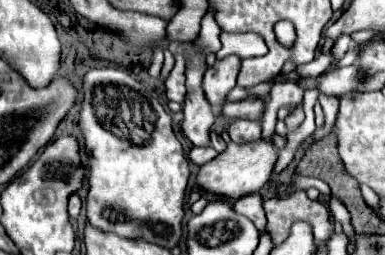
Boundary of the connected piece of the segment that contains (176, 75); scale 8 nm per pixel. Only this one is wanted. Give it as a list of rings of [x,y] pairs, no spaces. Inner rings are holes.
[[[176,54],[174,58],[176,58],[176,64],[174,64],[170,76],[166,78],[166,96],[168,96],[168,100],[174,100],[174,102],[182,104],[184,102],[184,94],[186,94],[186,88],[184,88],[186,60],[184,60],[182,54]]]

